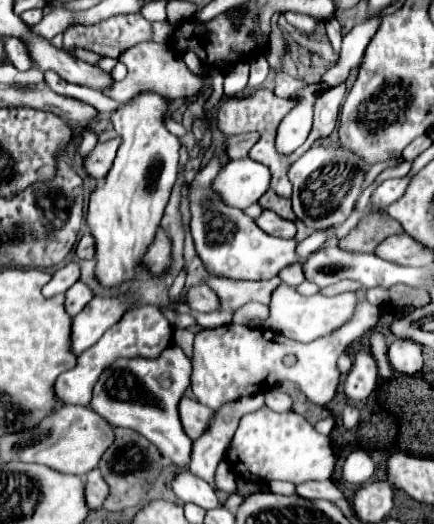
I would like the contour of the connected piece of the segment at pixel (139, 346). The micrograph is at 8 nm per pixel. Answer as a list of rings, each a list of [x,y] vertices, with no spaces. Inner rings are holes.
[[[152,305],[128,311],[114,327],[110,327],[102,339],[92,345],[88,351],[78,355],[76,365],[70,371],[64,371],[54,383],[54,395],[68,405],[88,405],[92,397],[92,387],[98,381],[100,373],[118,357],[158,357],[166,347],[172,345],[172,325],[166,315]]]

